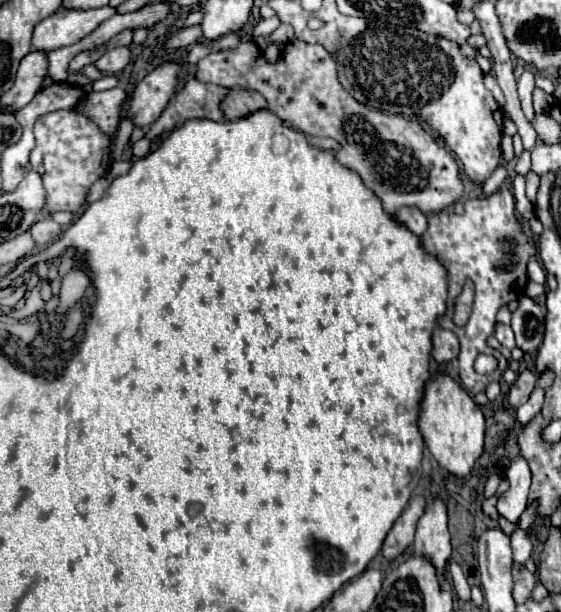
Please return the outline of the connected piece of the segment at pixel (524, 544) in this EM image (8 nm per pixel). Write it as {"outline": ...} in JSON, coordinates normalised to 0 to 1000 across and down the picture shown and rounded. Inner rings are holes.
{"outline":[[[918,864],[918,868],[911,871],[911,894],[914,894],[914,913],[918,913],[918,923],[936,926],[939,913],[947,910],[947,897],[950,897],[950,884],[943,881],[939,868]]]}

